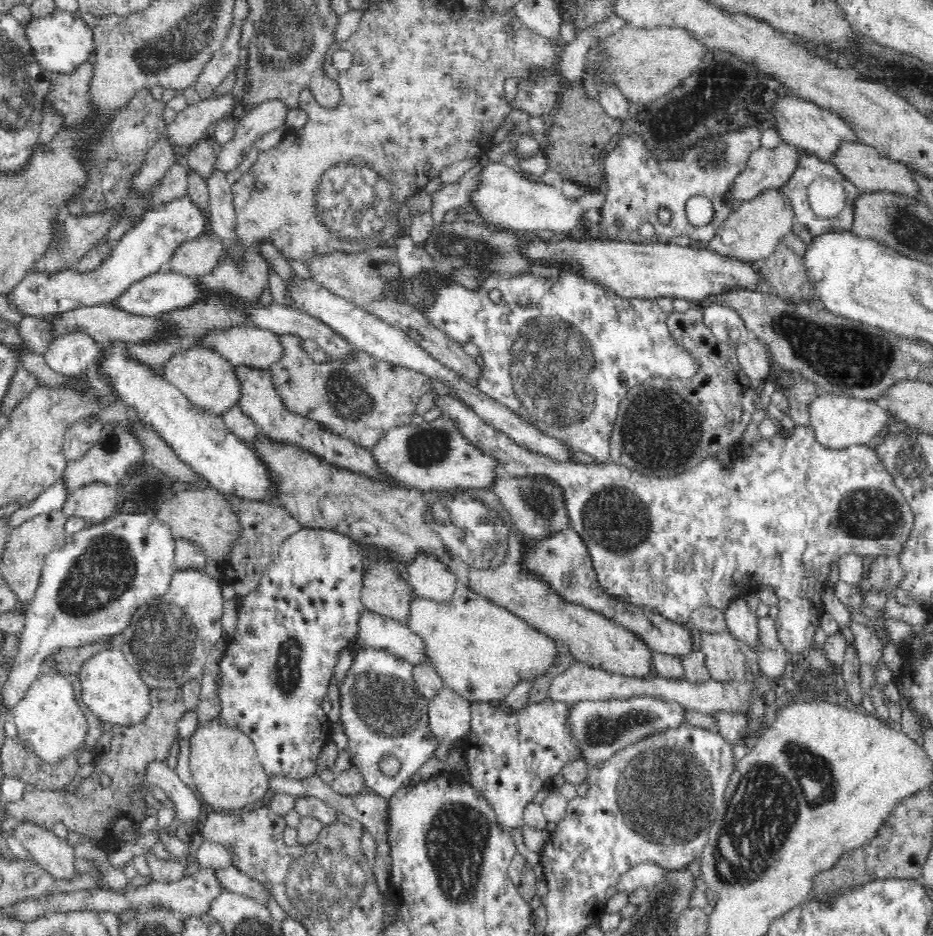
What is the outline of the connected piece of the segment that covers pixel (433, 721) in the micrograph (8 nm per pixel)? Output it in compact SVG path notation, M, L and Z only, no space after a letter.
M440 690L427 704L430 733L440 740L440 744L448 742L450 745L465 740L472 729L471 708L472 702L454 690Z

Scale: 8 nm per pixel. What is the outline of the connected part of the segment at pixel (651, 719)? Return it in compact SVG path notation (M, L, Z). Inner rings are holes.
M634 694L628 698L608 700L578 700L570 705L566 714L566 731L578 749L586 767L592 768L607 763L619 751L624 751L657 733L676 731L688 722L686 705L662 696Z

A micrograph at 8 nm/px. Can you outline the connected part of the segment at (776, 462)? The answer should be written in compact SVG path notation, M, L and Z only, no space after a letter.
M437 395L434 399L435 406L439 407L441 414L450 415L452 419L458 421L460 429L464 431L466 437L470 437L476 445L480 445L486 453L492 453L500 463L502 468L498 468L501 474L513 476L514 478L539 478L554 484L560 489L561 499L565 515L569 520L570 528L579 533L583 543L586 545L587 554L590 555L591 567L595 572L599 588L612 600L622 604L630 604L638 608L647 608L657 612L662 618L675 623L686 623L696 610L705 607L716 607L727 611L727 607L736 599L744 597L746 592L754 587L754 584L768 584L776 588L776 594L780 598L779 615L775 620L775 631L783 648L792 654L802 654L806 648L813 645L814 634L818 630L820 618L824 614L824 604L822 604L822 590L831 582L830 572L836 570L836 563L842 556L848 554L858 554L870 556L870 558L890 558L890 556L901 556L905 552L904 546L910 540L912 530L914 530L914 513L898 485L894 483L892 475L886 469L882 459L878 457L876 449L869 448L865 444L853 444L841 449L824 447L818 443L814 429L810 425L794 425L790 432L781 431L780 434L763 439L760 443L747 446L747 456L744 452L733 452L734 456L730 464L722 464L716 456L703 458L690 470L667 477L656 475L646 475L638 472L638 469L628 468L626 465L618 464L612 460L604 463L583 464L574 460L560 461L543 455L542 453L522 447L514 442L509 436L500 432L497 428L484 422L472 409L454 396Z

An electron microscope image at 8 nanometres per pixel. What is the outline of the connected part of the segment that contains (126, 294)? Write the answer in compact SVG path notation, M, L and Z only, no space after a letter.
M168 268L160 270L146 278L130 284L126 287L109 306L114 306L120 310L135 315L144 315L158 318L164 311L189 305L201 297L201 290L196 287L194 278L184 274L172 272Z

